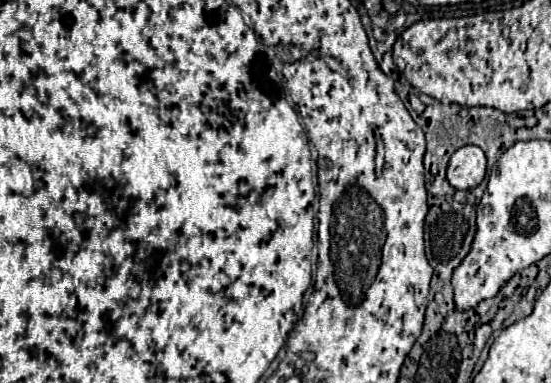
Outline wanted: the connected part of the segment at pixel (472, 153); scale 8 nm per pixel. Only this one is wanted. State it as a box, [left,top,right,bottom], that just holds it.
[447,145,485,191]

